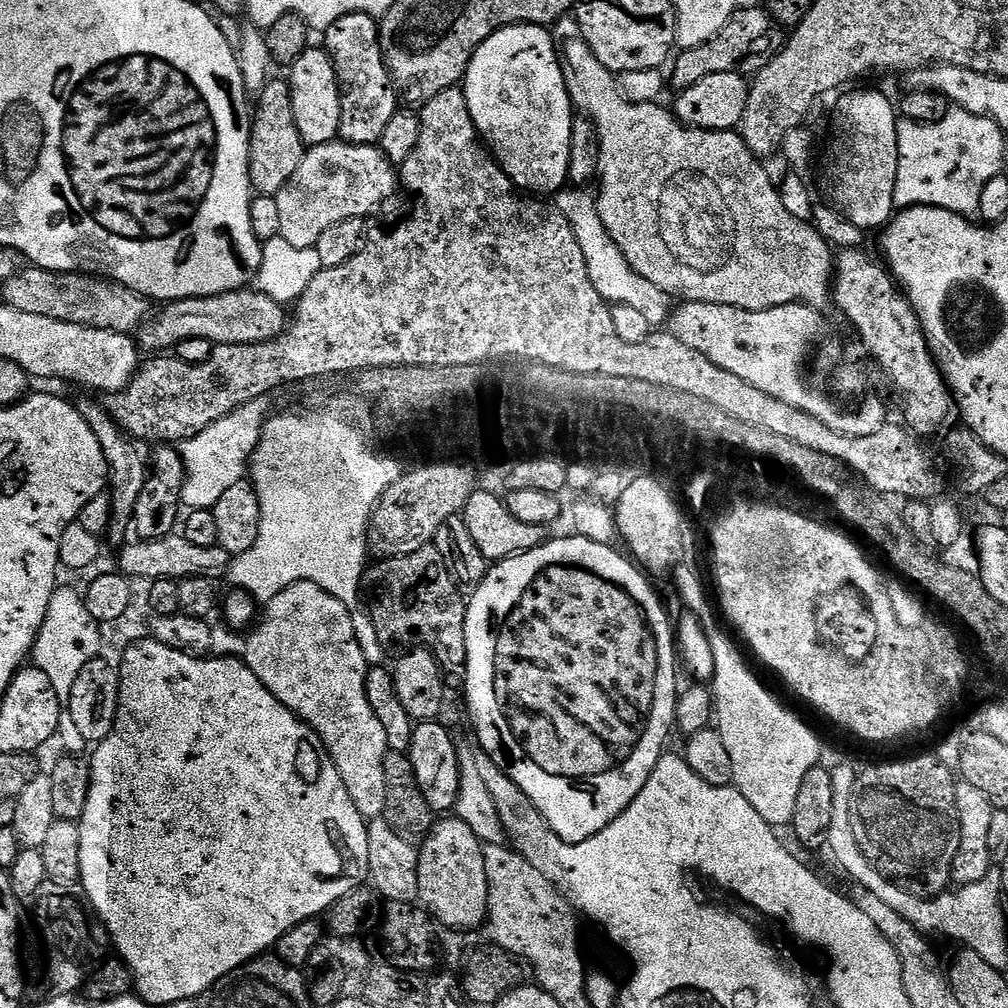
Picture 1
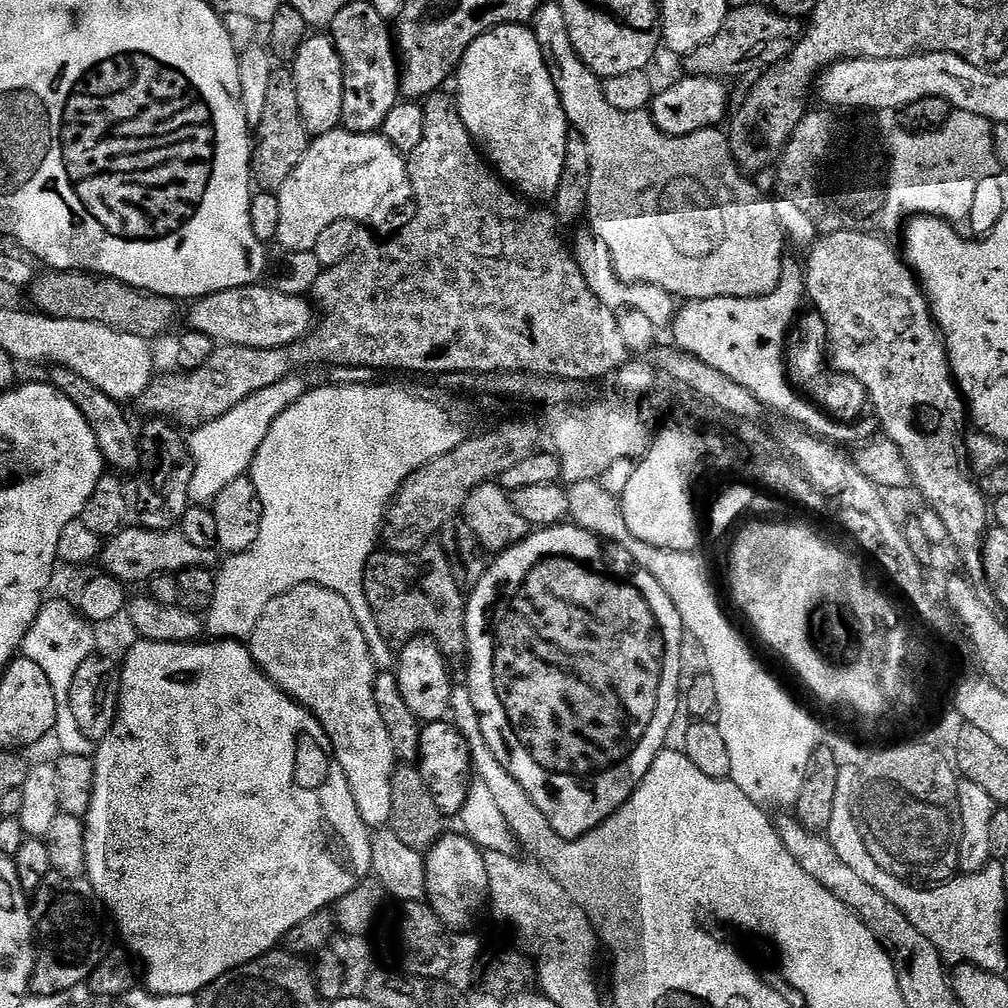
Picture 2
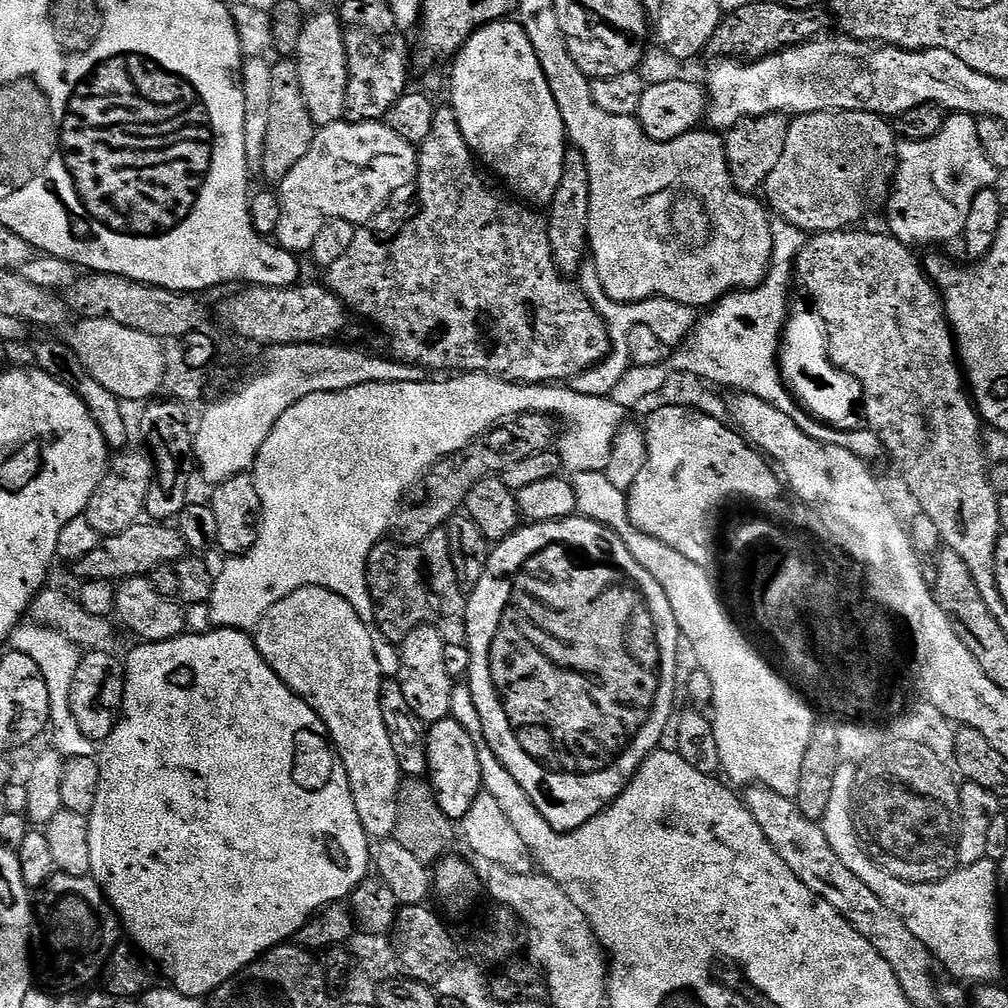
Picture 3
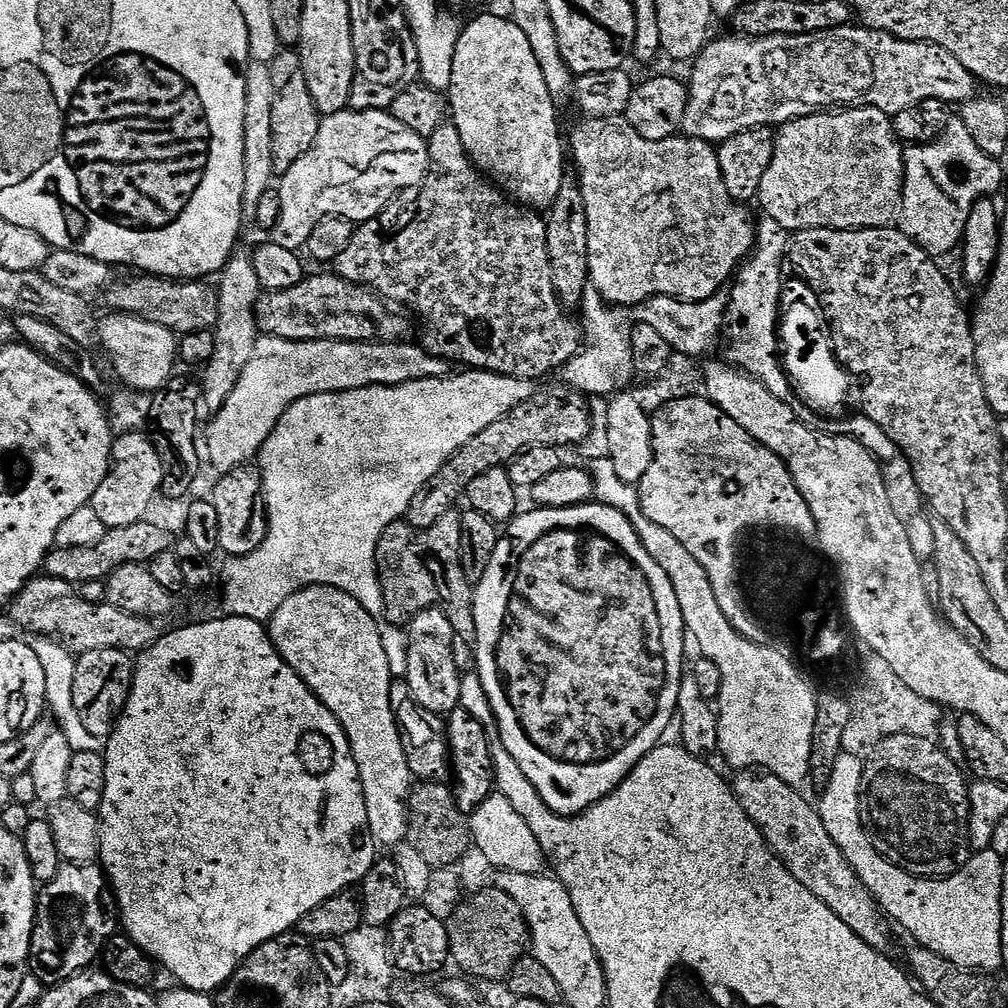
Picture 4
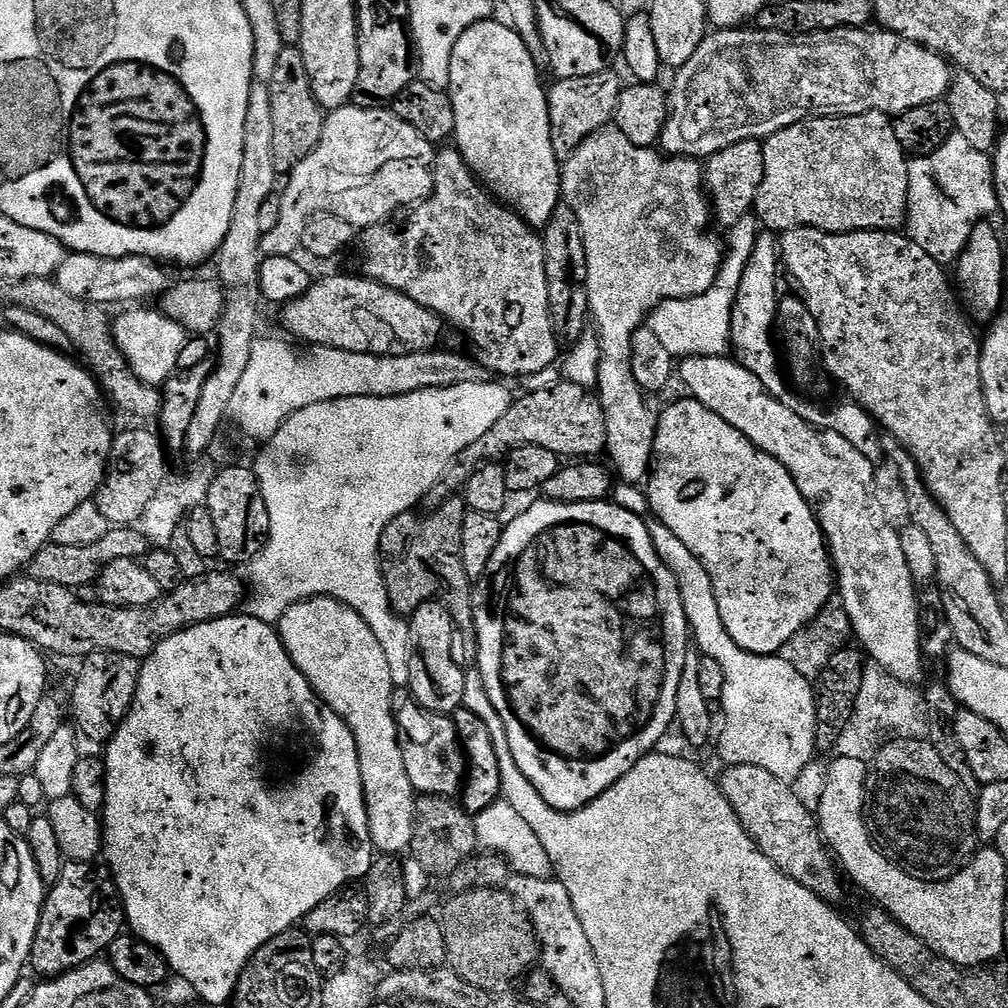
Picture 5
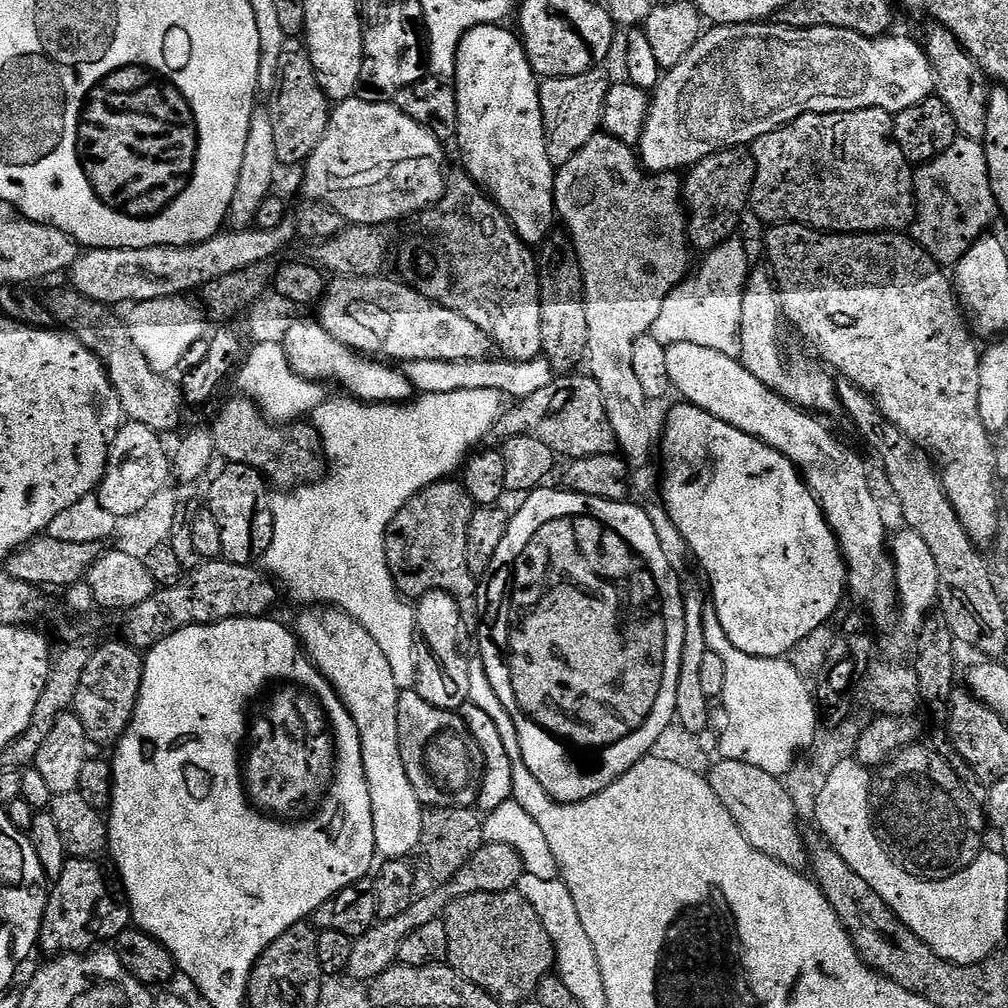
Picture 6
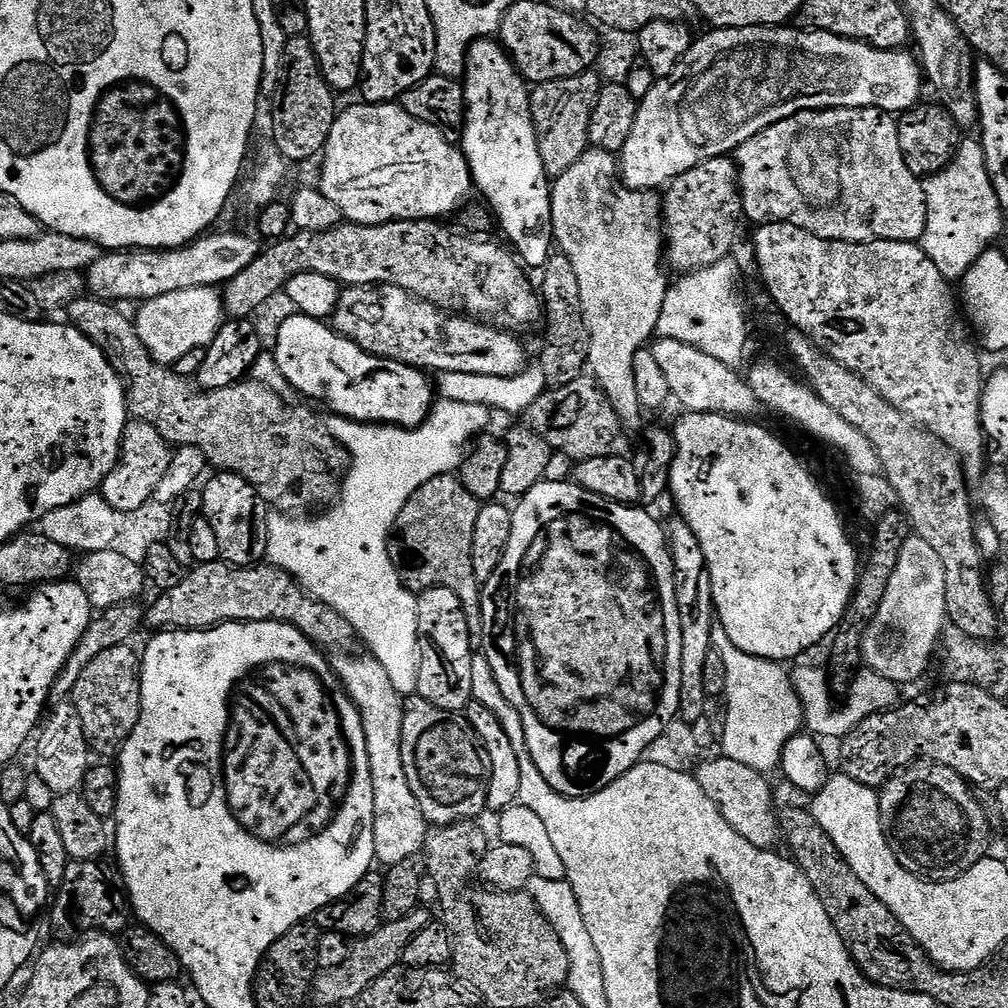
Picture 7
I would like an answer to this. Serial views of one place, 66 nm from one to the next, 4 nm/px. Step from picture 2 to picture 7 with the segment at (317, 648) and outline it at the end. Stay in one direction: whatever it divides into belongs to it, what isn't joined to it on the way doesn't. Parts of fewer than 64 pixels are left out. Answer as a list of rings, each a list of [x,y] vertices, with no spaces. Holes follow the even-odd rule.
[[[340,654],[336,660],[336,672],[340,675],[339,683],[351,700],[356,704],[357,710],[362,718],[362,726],[366,734],[366,750],[370,754],[370,774],[374,778],[374,850],[376,851],[376,859],[384,866],[391,866],[402,862],[402,858],[410,858],[411,856],[421,855],[424,847],[424,841],[430,831],[429,825],[426,823],[422,810],[418,806],[418,798],[414,798],[414,790],[410,790],[410,782],[406,782],[406,766],[402,766],[402,714],[404,713],[404,700],[398,694],[398,690],[394,690],[394,686],[390,683],[390,674],[386,674],[386,670],[382,670],[382,662],[378,662],[370,654],[364,656],[348,656],[352,654]]]

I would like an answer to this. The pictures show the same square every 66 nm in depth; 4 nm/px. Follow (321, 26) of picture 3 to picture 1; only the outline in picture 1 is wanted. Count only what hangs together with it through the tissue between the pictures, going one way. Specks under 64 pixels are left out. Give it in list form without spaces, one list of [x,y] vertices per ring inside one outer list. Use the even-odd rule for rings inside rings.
[[[309,46],[290,66],[290,83],[292,85],[292,105],[294,106],[294,122],[298,126],[298,134],[308,148],[317,148],[323,144],[331,144],[339,137],[342,106],[340,105],[340,87],[334,70],[334,62],[320,46]]]

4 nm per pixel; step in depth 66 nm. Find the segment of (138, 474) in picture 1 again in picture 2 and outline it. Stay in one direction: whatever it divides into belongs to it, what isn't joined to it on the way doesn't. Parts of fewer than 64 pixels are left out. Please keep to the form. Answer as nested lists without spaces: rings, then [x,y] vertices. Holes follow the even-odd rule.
[[[59,366],[51,369],[52,376],[50,376],[50,382],[57,388],[62,394],[66,394],[68,398],[76,406],[82,410],[83,417],[90,422],[91,429],[94,430],[94,436],[98,438],[99,450],[103,455],[105,463],[115,471],[125,474],[124,472],[136,471],[141,467],[142,457],[140,454],[140,443],[139,435],[137,434],[136,428],[130,424],[125,412],[122,410],[123,405],[112,398],[110,398],[104,391],[98,390],[92,382],[87,382],[86,378],[83,378],[80,374],[74,373],[69,368],[62,368]]]

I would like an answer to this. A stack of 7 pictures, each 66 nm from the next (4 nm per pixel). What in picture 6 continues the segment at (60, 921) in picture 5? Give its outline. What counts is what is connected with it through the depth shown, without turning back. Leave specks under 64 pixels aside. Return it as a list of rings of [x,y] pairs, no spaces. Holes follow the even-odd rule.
[[[68,859],[62,874],[51,885],[48,894],[48,905],[44,908],[40,927],[39,951],[52,952],[48,954],[83,954],[115,941],[116,937],[128,930],[132,924],[132,910],[128,907],[123,891],[118,889],[117,881],[113,877],[112,880],[108,877],[107,870],[99,868],[93,859]]]

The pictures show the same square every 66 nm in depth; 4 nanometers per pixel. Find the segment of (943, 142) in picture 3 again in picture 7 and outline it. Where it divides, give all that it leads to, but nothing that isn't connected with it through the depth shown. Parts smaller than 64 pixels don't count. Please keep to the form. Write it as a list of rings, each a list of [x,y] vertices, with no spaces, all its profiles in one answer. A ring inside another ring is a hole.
[[[965,139],[956,149],[954,158],[940,172],[934,173],[923,181],[926,194],[926,230],[918,243],[924,252],[938,266],[938,270],[949,282],[960,282],[975,260],[997,243],[1000,231],[1004,228],[1006,213],[1000,209],[998,194],[992,185],[992,179],[986,166],[984,146],[979,139]]]

